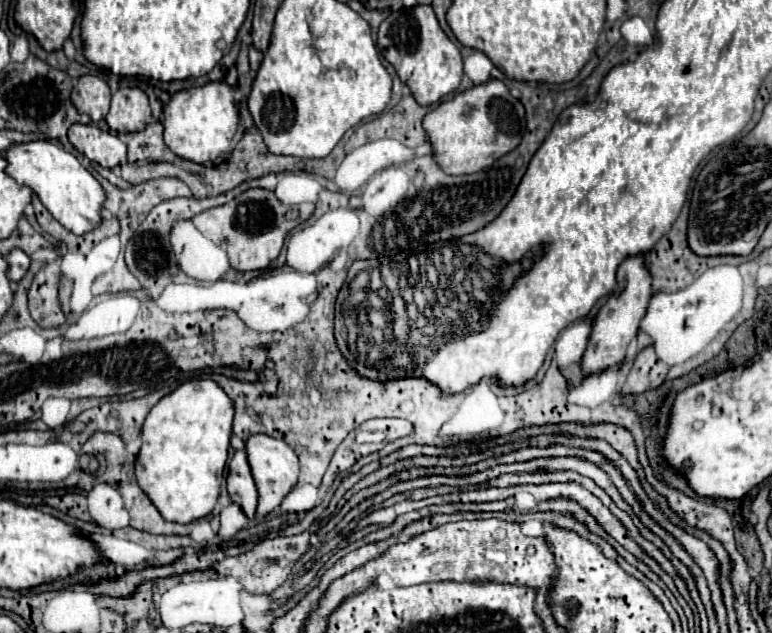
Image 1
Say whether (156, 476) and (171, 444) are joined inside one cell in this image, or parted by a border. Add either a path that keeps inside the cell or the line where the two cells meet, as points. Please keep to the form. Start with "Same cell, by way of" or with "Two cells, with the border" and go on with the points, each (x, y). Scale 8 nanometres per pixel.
Same cell, by way of (168, 460)

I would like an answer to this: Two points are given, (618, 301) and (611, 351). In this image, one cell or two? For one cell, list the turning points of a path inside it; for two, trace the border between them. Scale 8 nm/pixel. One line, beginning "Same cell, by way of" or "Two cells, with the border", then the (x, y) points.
Same cell, by way of (617, 329)

